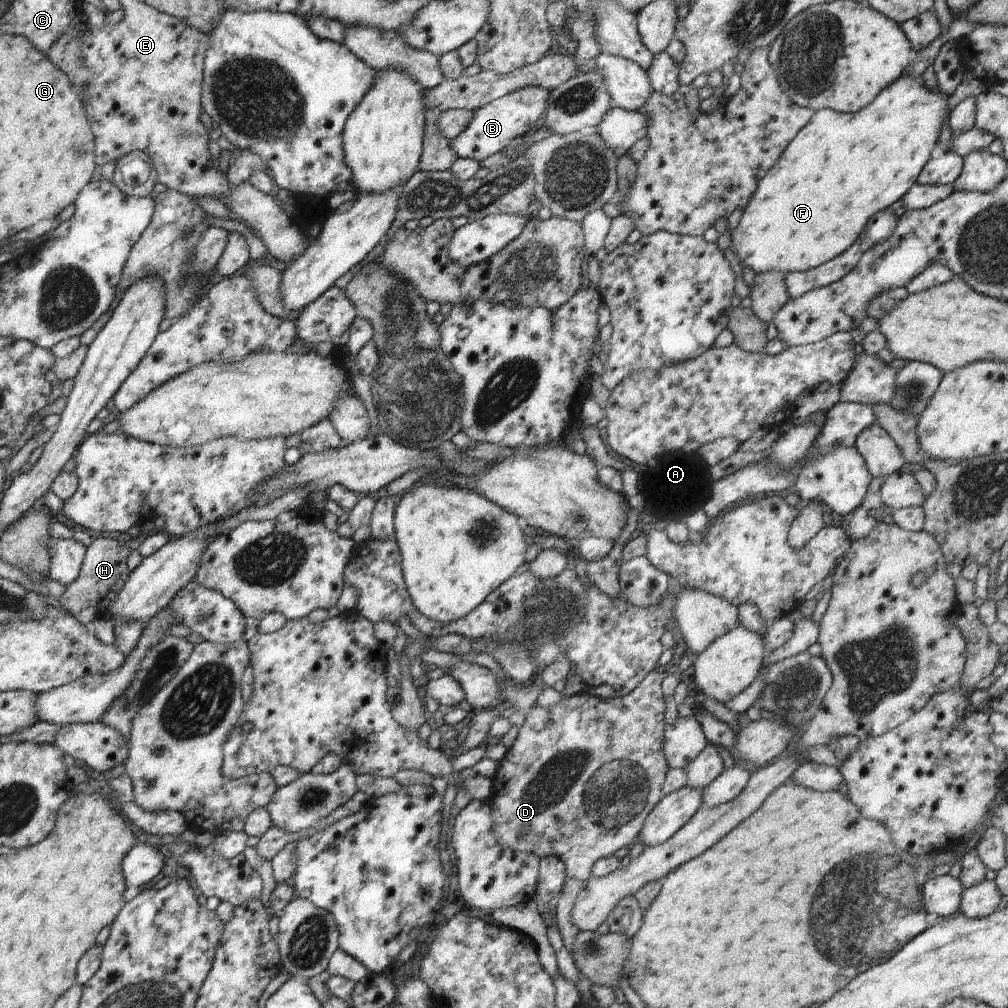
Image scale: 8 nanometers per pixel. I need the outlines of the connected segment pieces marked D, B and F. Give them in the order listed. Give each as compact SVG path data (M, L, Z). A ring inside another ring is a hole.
M656 668L652 669L642 679L642 682L627 695L621 694L609 699L603 699L590 693L576 693L570 697L562 695L558 704L551 707L541 707L536 704L532 706L525 716L524 724L519 728L514 746L508 748L504 758L499 760L496 776L492 779L493 787L490 802L493 804L493 832L501 845L512 850L536 853L540 859L546 855L557 856L565 864L567 878L575 878L586 882L591 877L593 864L597 860L612 856L616 850L620 850L624 846L631 848L638 841L638 836L645 824L646 817L649 816L652 809L663 797L662 786L665 774L669 770L662 750L663 728L665 727L663 720L664 712L666 712L661 687L662 675Z
M529 86L505 94L476 109L466 130L450 141L457 158L475 158L477 161L483 161L504 150L512 139L528 135L539 125L538 118L546 110L548 99L548 89Z
M908 73L902 75L897 81L891 82L886 88L883 88L877 97L855 113L839 113L832 109L822 109L815 111L814 116L806 126L790 141L790 144L783 150L778 162L758 181L757 189L753 197L749 200L749 205L743 210L740 223L735 230L731 232L731 249L737 254L743 265L749 266L756 273L765 273L766 271L780 271L786 274L792 271L807 271L842 254L847 248L850 248L854 241L864 230L866 223L872 218L874 213L888 209L896 200L900 200L917 183L920 171L931 159L930 152L934 144L940 137L942 124L947 120L950 112L948 105L949 96L940 88L931 89L925 85L924 79L918 75L911 77Z

